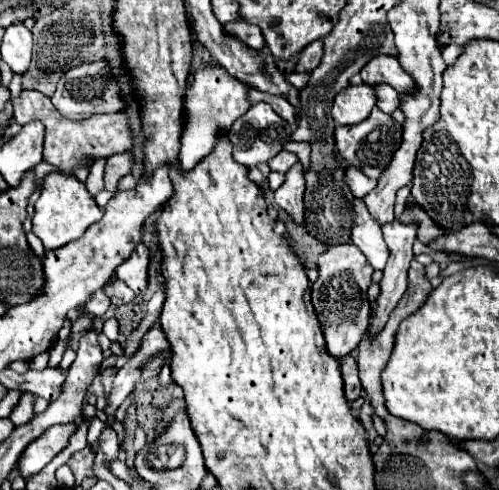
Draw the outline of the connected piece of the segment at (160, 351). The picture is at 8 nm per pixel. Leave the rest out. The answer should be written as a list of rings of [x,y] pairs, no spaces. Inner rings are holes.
[[[154,325],[144,341],[142,341],[142,347],[136,351],[136,355],[124,365],[118,369],[116,377],[114,377],[114,385],[112,385],[112,391],[110,391],[110,399],[106,403],[106,417],[112,419],[116,409],[122,405],[122,401],[130,395],[130,391],[134,389],[134,385],[138,381],[146,381],[154,375],[160,373],[170,349],[168,349],[168,341],[166,341],[166,335],[162,333],[160,325]],[[164,351],[166,351],[166,357],[164,357]]]

